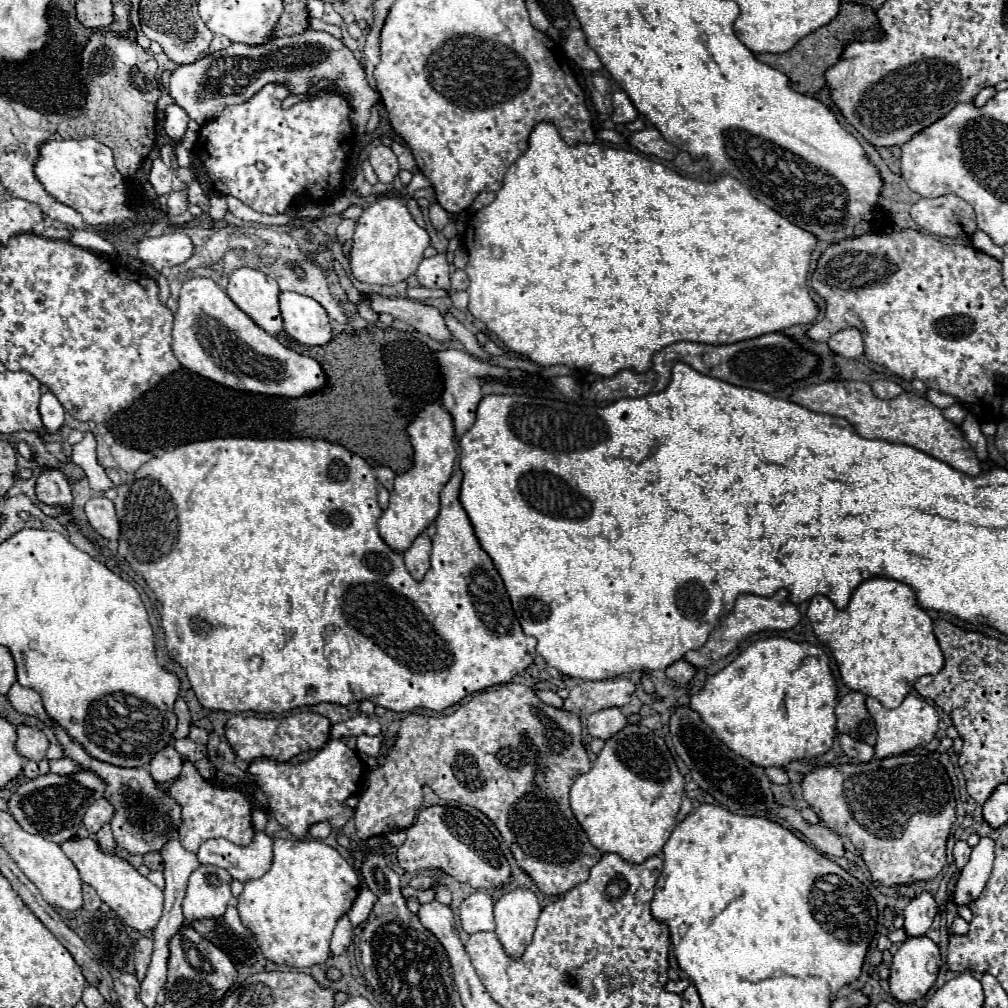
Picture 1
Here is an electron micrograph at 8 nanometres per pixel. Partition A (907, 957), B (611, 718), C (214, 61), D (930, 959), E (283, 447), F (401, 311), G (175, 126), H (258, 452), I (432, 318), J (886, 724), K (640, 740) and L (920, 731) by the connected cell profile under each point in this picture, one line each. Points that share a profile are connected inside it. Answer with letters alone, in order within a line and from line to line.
A D
B
C
E H
F I
G
J L
K

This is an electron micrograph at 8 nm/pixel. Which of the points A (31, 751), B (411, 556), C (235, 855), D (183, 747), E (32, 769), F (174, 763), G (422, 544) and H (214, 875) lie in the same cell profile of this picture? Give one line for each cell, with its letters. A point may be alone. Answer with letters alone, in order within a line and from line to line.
A
B G
C
D
E
F
H

